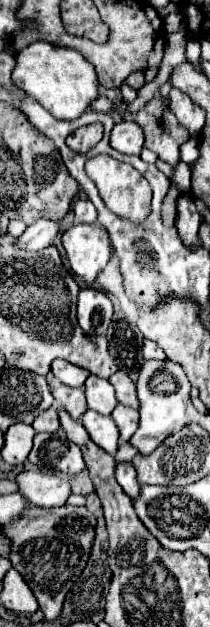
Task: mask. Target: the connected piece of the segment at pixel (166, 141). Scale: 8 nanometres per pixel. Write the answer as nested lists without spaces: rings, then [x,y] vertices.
[[[157,91],[157,93],[153,95],[153,99],[147,101],[145,107],[133,115],[133,121],[135,121],[135,123],[143,129],[143,133],[145,133],[145,145],[143,145],[143,147],[147,147],[147,149],[151,149],[153,153],[157,153],[159,159],[165,159],[169,165],[177,165],[177,163],[179,163],[179,147],[181,147],[191,135],[189,135],[189,131],[187,131],[185,127],[181,127],[181,125],[177,123],[175,115],[171,113],[171,109],[169,109],[169,97],[163,97],[161,91]]]

